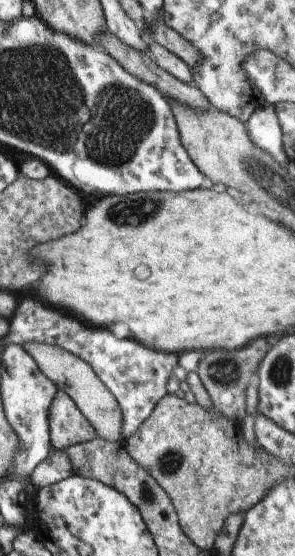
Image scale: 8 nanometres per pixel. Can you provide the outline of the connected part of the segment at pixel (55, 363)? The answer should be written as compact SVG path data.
M31 341L22 346L33 358L38 369L75 403L87 422L95 429L96 436L112 443L122 442L122 412L111 391L99 380L93 369L74 354L62 348Z

